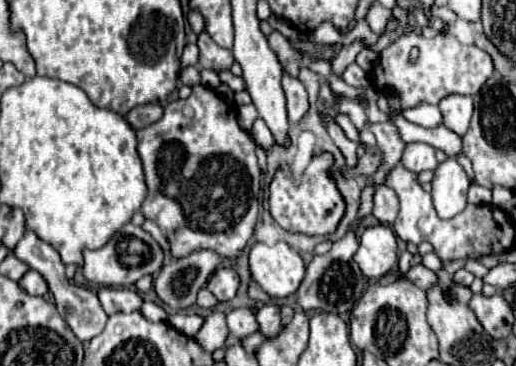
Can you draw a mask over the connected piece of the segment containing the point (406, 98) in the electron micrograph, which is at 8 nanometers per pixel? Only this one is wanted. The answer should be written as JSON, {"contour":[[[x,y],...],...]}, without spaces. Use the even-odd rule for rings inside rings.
{"contour":[[[416,33],[402,35],[396,43],[392,43],[380,53],[380,63],[376,65],[374,79],[378,79],[380,67],[384,73],[384,85],[396,91],[396,95],[402,99],[402,109],[418,107],[420,103],[436,105],[440,103],[440,99],[452,93],[472,97],[480,91],[480,87],[490,79],[494,71],[490,55],[478,49],[476,45],[464,45],[454,35],[436,35],[432,39],[422,39],[422,35],[416,35]],[[412,47],[418,47],[420,51],[420,57],[416,63],[408,61]]]}

